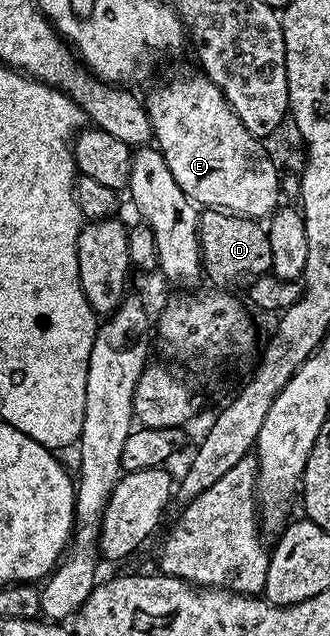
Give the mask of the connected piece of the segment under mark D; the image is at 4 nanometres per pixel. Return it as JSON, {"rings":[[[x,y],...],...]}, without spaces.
{"rings":[[[205,209],[198,214],[197,217],[197,236],[201,242],[201,262],[203,264],[203,275],[207,280],[210,279],[210,284],[216,285],[218,288],[225,289],[230,285],[228,283],[233,283],[236,279],[241,279],[244,275],[249,275],[248,277],[256,277],[258,275],[266,274],[271,268],[271,245],[269,244],[269,237],[266,228],[262,226],[258,220],[255,219],[245,219],[242,215],[230,215],[227,211],[219,211],[216,209]]]}

